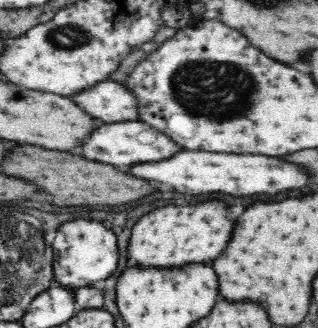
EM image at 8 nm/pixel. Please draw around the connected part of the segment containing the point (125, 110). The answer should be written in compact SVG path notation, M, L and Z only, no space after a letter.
M117 81L97 83L82 96L74 96L80 106L86 106L88 114L106 122L140 121L140 103L136 93Z

